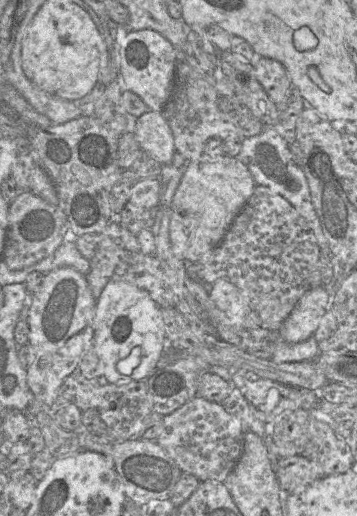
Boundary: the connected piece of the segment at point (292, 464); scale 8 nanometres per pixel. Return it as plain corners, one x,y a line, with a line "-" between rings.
303,455
281,457
276,465
276,477
282,490
293,493
316,481
322,475
318,467

